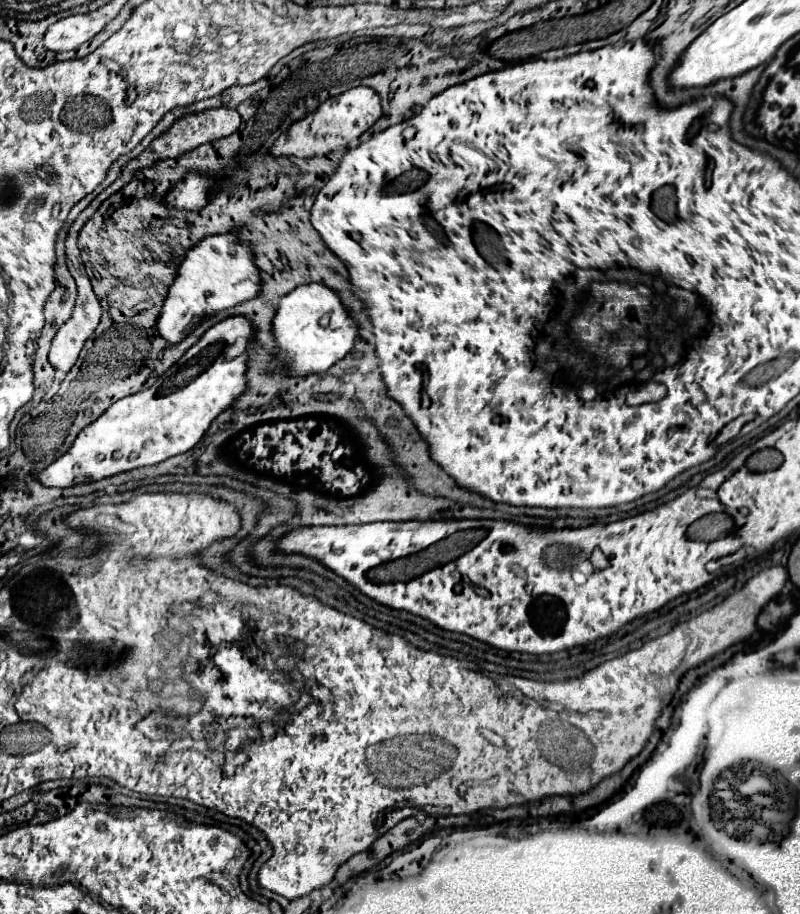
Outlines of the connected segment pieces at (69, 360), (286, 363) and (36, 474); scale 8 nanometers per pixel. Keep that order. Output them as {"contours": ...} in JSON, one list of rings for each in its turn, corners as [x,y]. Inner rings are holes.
{"contours":[[[[84,275],[78,283],[78,297],[76,297],[74,313],[58,329],[58,333],[52,341],[50,353],[48,353],[48,361],[50,361],[50,365],[56,367],[56,371],[68,373],[76,365],[78,355],[80,355],[86,339],[94,333],[96,325],[100,323],[100,317],[102,317],[102,307],[92,291],[88,277]]],[[[312,283],[306,287],[296,287],[278,301],[278,309],[272,319],[272,335],[278,345],[276,361],[280,363],[272,367],[272,373],[282,373],[286,377],[308,377],[326,371],[352,351],[354,341],[358,339],[358,325],[352,323],[346,307],[332,289]]],[[[242,315],[216,323],[152,387],[110,405],[94,423],[78,433],[72,447],[60,459],[52,461],[46,469],[32,471],[32,477],[44,487],[62,489],[156,465],[190,451],[204,437],[212,419],[244,391],[248,355],[226,355],[226,351],[240,341],[248,341],[252,333],[252,323]]]]}

